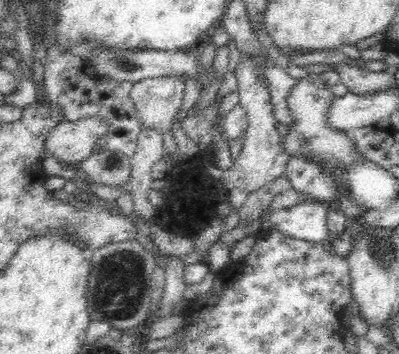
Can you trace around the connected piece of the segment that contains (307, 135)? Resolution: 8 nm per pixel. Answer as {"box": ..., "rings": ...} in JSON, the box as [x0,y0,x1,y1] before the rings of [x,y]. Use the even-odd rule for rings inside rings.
{"box":[281,76,364,173],"rings":[[[307,76],[297,80],[297,83],[292,86],[286,96],[286,103],[290,115],[293,117],[293,124],[289,127],[288,135],[282,138],[281,144],[289,157],[303,155],[309,157],[311,161],[323,161],[331,167],[333,173],[342,173],[346,167],[350,167],[352,163],[356,163],[364,157],[356,150],[354,142],[348,137],[348,134],[332,128],[326,120],[328,107],[335,97],[330,88],[320,78],[312,79]]]}

